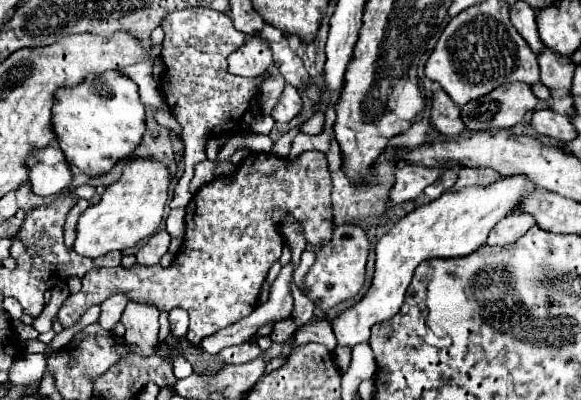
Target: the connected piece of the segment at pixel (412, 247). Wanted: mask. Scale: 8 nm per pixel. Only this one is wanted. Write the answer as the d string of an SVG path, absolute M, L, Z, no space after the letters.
M501 176L491 186L467 186L459 192L447 190L441 198L417 206L413 212L403 216L375 246L377 262L375 262L375 276L369 292L363 296L359 304L341 312L331 324L337 336L337 344L341 346L355 346L359 342L369 340L369 330L373 324L393 318L405 298L407 284L413 278L413 270L429 258L457 258L469 256L471 252L479 250L491 228L515 212L519 198L523 194L531 194L539 190L533 182L527 182L523 176Z

